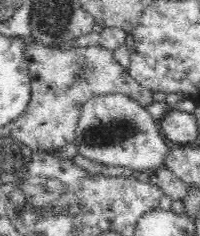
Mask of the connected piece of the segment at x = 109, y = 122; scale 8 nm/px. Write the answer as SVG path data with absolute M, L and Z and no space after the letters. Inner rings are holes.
M107 94L91 98L82 107L75 130L77 154L92 162L130 168L135 171L156 171L164 168L170 144L155 120L136 100L124 94Z

